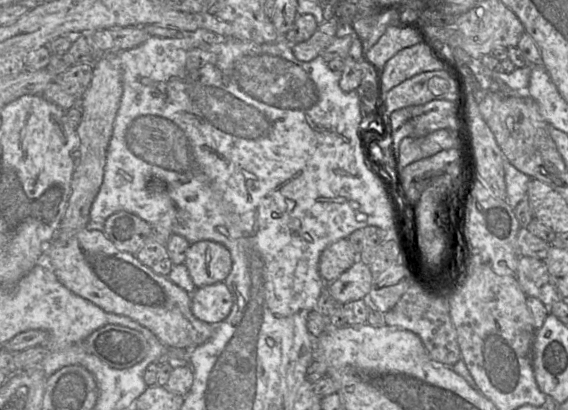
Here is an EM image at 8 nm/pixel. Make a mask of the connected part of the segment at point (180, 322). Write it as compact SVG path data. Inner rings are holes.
M84 228L67 241L52 240L45 247L43 262L71 292L106 312L138 322L168 348L192 349L206 343L216 332L216 326L193 315L192 295L168 277L156 274L134 254L119 251L103 230Z

